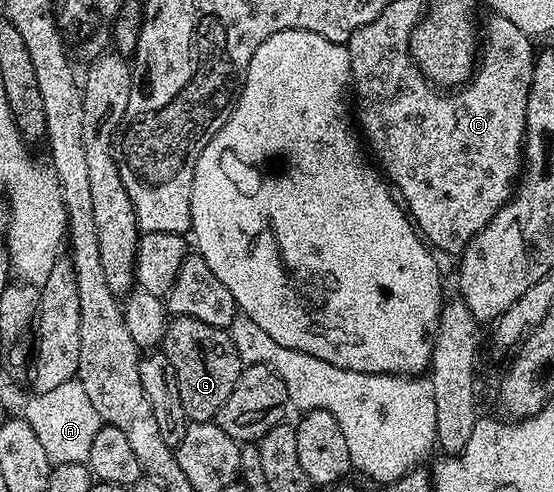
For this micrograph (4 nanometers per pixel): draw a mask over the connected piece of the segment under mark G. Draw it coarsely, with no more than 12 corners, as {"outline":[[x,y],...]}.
{"outline":[[174,317],[160,349],[192,423],[215,420],[244,368],[229,332]]}

